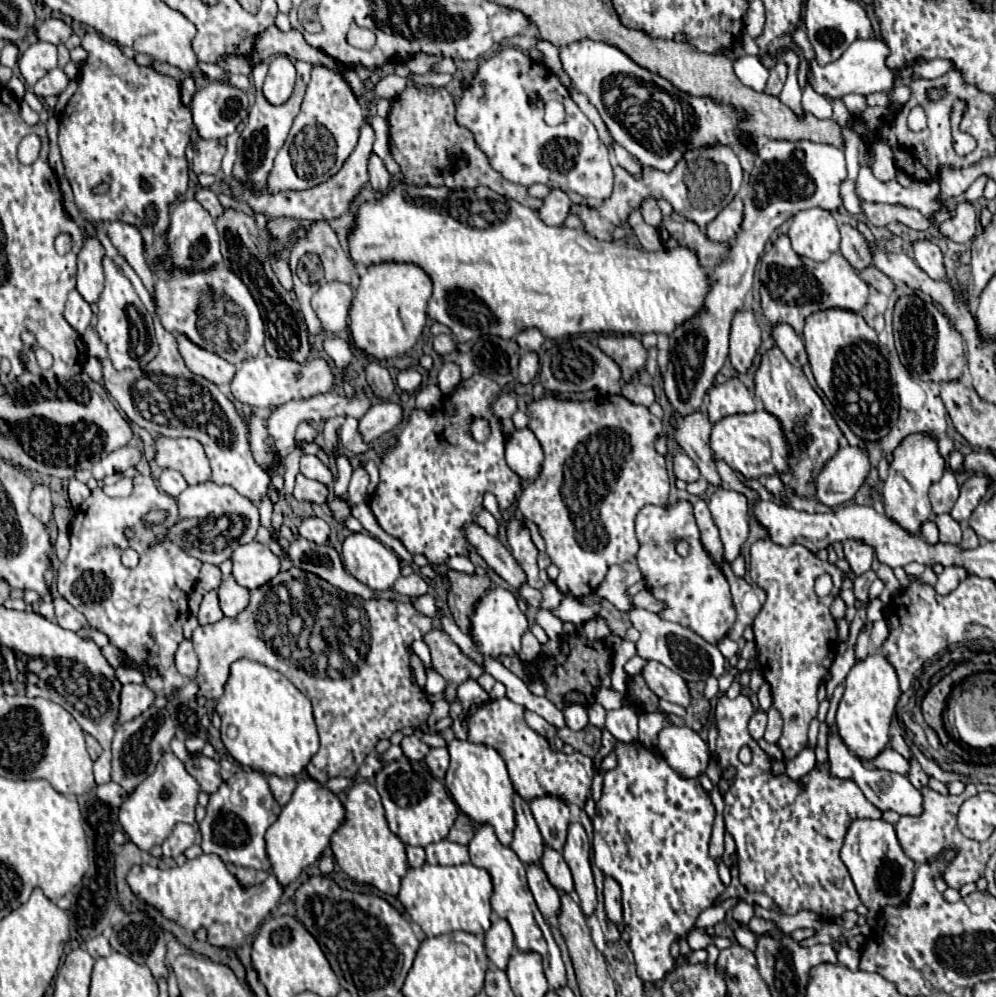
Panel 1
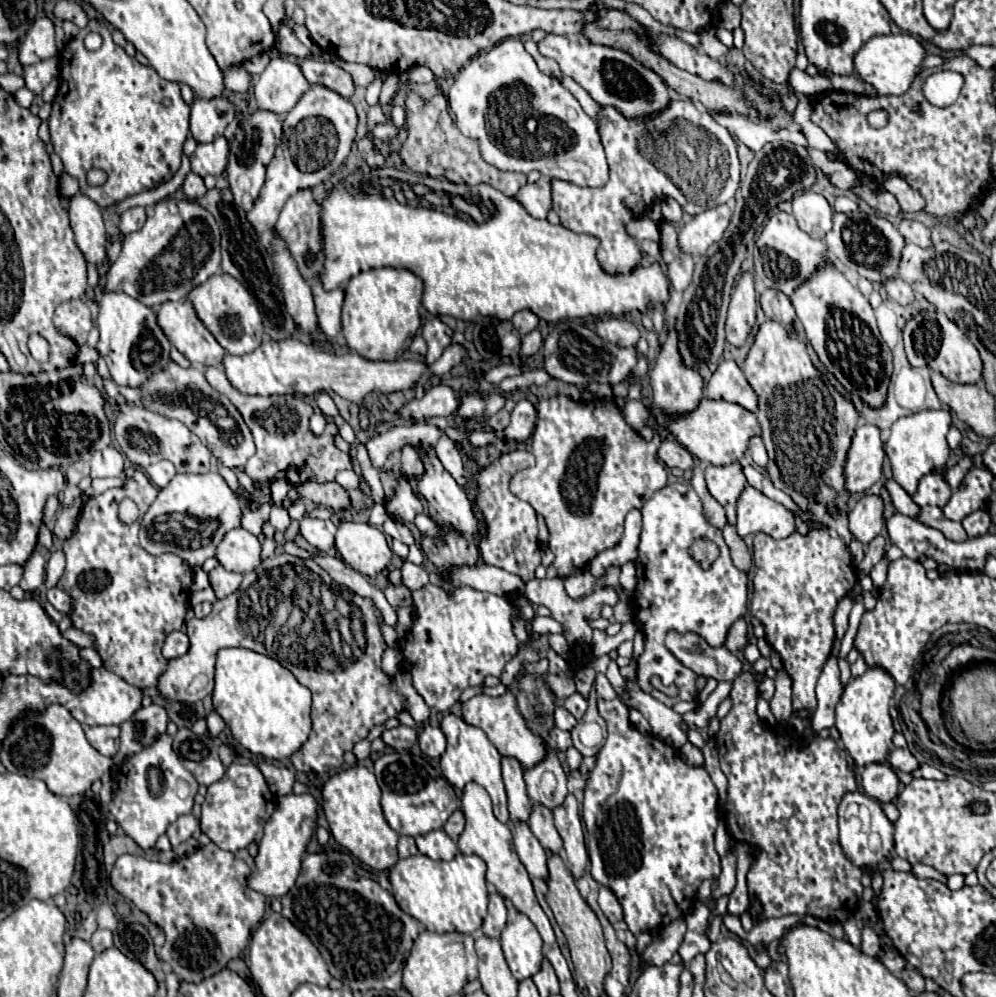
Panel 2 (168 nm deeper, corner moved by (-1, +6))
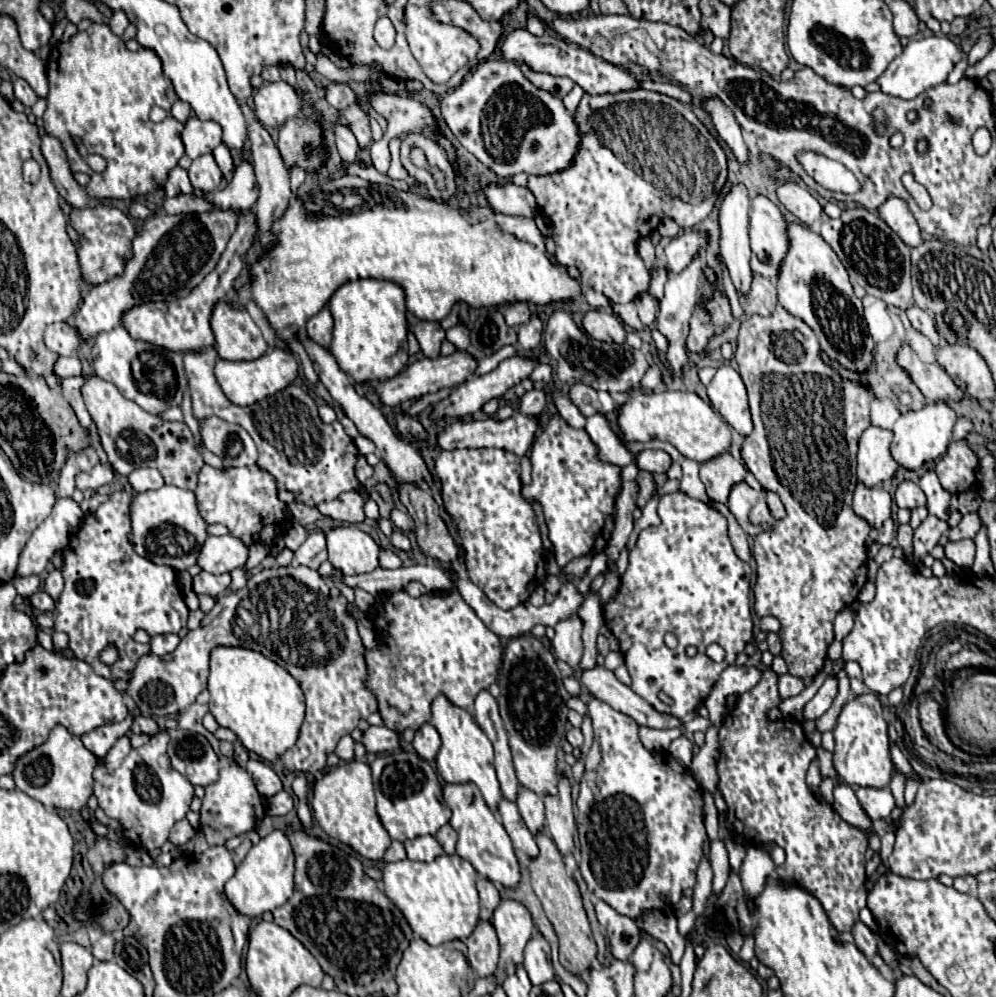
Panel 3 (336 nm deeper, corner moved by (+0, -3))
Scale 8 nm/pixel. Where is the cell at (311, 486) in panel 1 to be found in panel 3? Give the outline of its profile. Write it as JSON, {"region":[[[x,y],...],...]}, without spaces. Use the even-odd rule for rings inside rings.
{"region":[[[343,492],[343,496],[331,500],[331,502],[321,502],[317,508],[323,516],[329,516],[333,520],[339,522],[363,522],[365,514],[363,514],[363,502],[365,502],[367,494],[365,492]]]}

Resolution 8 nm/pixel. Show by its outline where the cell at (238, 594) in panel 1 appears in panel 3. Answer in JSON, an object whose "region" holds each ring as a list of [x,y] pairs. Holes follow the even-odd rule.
{"region":[[[201,572],[199,576],[193,578],[193,590],[197,594],[207,594],[211,598],[219,598],[223,596],[231,586],[231,576],[229,574],[209,574],[209,572]]]}

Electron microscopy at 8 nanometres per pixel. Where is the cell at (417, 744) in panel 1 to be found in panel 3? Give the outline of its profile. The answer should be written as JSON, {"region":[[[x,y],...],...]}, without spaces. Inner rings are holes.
{"region":[[[371,726],[367,732],[363,732],[363,746],[373,754],[395,752],[399,748],[399,742],[401,736],[385,726]]]}

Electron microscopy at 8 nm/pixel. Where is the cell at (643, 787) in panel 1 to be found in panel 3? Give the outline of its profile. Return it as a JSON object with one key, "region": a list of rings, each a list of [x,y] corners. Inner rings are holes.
{"region":[[[593,698],[589,704],[587,704],[587,710],[589,710],[589,716],[593,720],[593,732],[595,732],[595,738],[593,738],[593,746],[585,758],[585,774],[579,782],[581,786],[581,792],[579,792],[579,798],[577,798],[577,828],[579,828],[579,844],[581,844],[581,874],[587,882],[587,888],[589,892],[593,892],[597,898],[605,900],[611,908],[615,908],[619,914],[623,916],[629,916],[633,920],[637,920],[639,916],[643,916],[647,910],[665,910],[665,912],[673,912],[677,902],[683,898],[683,890],[687,888],[693,888],[695,886],[695,876],[697,876],[697,866],[703,858],[703,842],[707,840],[707,832],[705,832],[705,824],[703,824],[703,796],[701,796],[701,790],[699,790],[699,784],[693,780],[693,776],[689,772],[683,770],[677,770],[677,762],[671,758],[671,756],[655,756],[653,752],[645,750],[645,746],[641,744],[639,736],[637,736],[637,722],[631,720],[629,716],[613,710],[609,704],[605,704],[603,700],[597,700]]]}

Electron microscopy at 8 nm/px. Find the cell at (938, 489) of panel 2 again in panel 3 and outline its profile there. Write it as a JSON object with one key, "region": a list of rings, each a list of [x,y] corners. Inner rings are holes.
{"region":[[[901,482],[897,492],[895,492],[895,502],[899,508],[921,508],[921,506],[927,506],[927,498],[925,498],[925,492],[913,484],[913,482]]]}

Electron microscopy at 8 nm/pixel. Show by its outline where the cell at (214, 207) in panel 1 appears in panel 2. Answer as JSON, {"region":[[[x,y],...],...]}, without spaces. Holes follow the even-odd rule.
{"region":[[[188,173],[184,183],[182,183],[182,189],[188,197],[196,199],[196,197],[202,197],[206,193],[206,187],[204,187],[204,181],[196,175],[196,173]]]}

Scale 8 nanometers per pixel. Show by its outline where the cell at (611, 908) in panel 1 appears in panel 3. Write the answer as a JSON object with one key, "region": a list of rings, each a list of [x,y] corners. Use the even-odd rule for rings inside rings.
{"region":[[[599,900],[595,904],[597,920],[611,944],[611,952],[617,960],[627,960],[641,940],[641,930],[635,920],[623,918],[609,904]]]}

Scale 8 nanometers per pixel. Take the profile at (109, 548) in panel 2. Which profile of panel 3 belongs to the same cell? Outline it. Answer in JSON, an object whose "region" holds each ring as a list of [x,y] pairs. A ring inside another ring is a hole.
{"region":[[[113,492],[107,502],[85,516],[81,528],[63,550],[61,574],[65,578],[65,590],[55,608],[55,630],[63,630],[69,636],[69,648],[75,652],[75,658],[87,662],[99,676],[113,682],[129,682],[139,658],[149,654],[149,644],[139,644],[133,640],[137,630],[145,630],[149,636],[157,636],[177,634],[183,626],[187,626],[187,606],[177,584],[177,572],[171,566],[157,566],[147,558],[141,558],[129,542],[131,502],[133,492]],[[107,646],[115,646],[119,652],[119,658],[113,664],[103,664],[99,658]]]}

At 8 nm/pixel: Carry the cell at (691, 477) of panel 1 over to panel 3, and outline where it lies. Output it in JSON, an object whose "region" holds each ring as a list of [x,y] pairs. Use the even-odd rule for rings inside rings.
{"region":[[[643,450],[637,456],[637,466],[641,470],[651,472],[651,474],[655,474],[655,472],[665,474],[671,468],[671,464],[673,464],[671,456],[667,452],[663,452],[663,450]]]}

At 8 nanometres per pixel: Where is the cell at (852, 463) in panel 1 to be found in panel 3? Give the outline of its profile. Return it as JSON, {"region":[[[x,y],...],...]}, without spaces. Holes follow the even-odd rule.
{"region":[[[869,426],[859,438],[857,452],[857,480],[867,486],[879,486],[883,480],[889,480],[899,468],[891,458],[889,444],[893,434],[883,428]]]}

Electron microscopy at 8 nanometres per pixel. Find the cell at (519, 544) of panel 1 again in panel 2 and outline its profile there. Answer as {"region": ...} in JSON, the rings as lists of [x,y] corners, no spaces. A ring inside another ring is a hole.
{"region":[[[514,449],[498,455],[498,459],[474,473],[478,495],[476,505],[484,517],[484,529],[480,531],[478,549],[486,565],[500,567],[512,575],[518,575],[524,583],[534,579],[534,571],[540,565],[540,547],[538,547],[538,523],[536,511],[530,503],[520,501],[510,493],[508,483],[518,469],[526,469],[534,465],[534,457],[526,449]]]}

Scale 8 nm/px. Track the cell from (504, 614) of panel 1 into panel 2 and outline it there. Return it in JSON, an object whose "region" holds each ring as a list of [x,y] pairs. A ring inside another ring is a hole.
{"region":[[[424,585],[424,589],[412,591],[412,603],[414,603],[414,623],[408,635],[402,639],[402,655],[404,663],[412,677],[414,689],[422,695],[426,705],[430,707],[430,715],[436,717],[438,713],[448,711],[458,699],[460,693],[468,687],[482,685],[486,675],[494,675],[500,679],[506,663],[516,655],[518,641],[512,633],[512,617],[510,617],[510,605],[504,597],[482,593],[476,589],[442,589],[440,585]]]}

